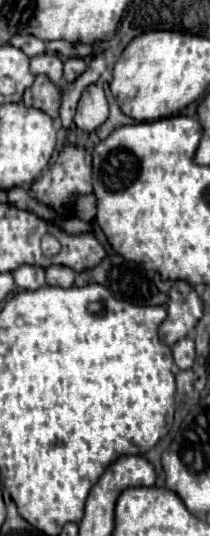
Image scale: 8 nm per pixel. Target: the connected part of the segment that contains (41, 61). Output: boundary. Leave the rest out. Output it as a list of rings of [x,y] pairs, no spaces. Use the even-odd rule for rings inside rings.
[[[44,53],[30,59],[30,71],[34,75],[46,75],[52,83],[60,85],[62,79],[62,59],[56,53]]]

